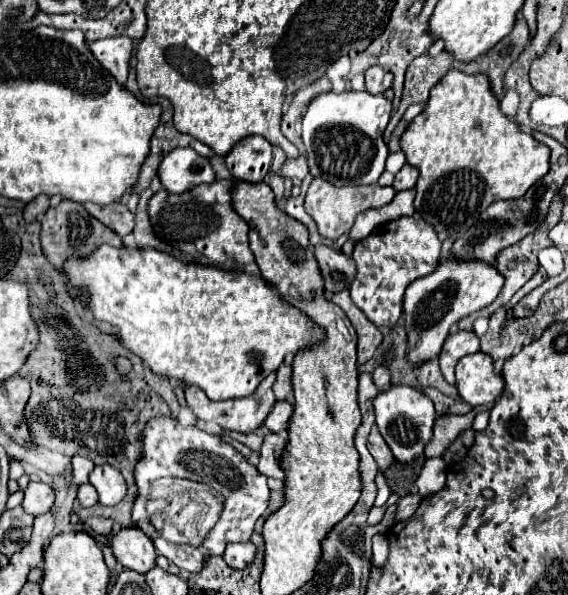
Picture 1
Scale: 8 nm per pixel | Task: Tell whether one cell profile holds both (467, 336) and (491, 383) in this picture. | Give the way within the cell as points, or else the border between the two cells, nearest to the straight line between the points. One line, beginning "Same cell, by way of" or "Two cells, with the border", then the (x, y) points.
Two cells, with the border (456, 385), (455, 367), (457, 366), (457, 363), (463, 357), (466, 357), (467, 355), (472, 355), (473, 353), (478, 353), (480, 351)

